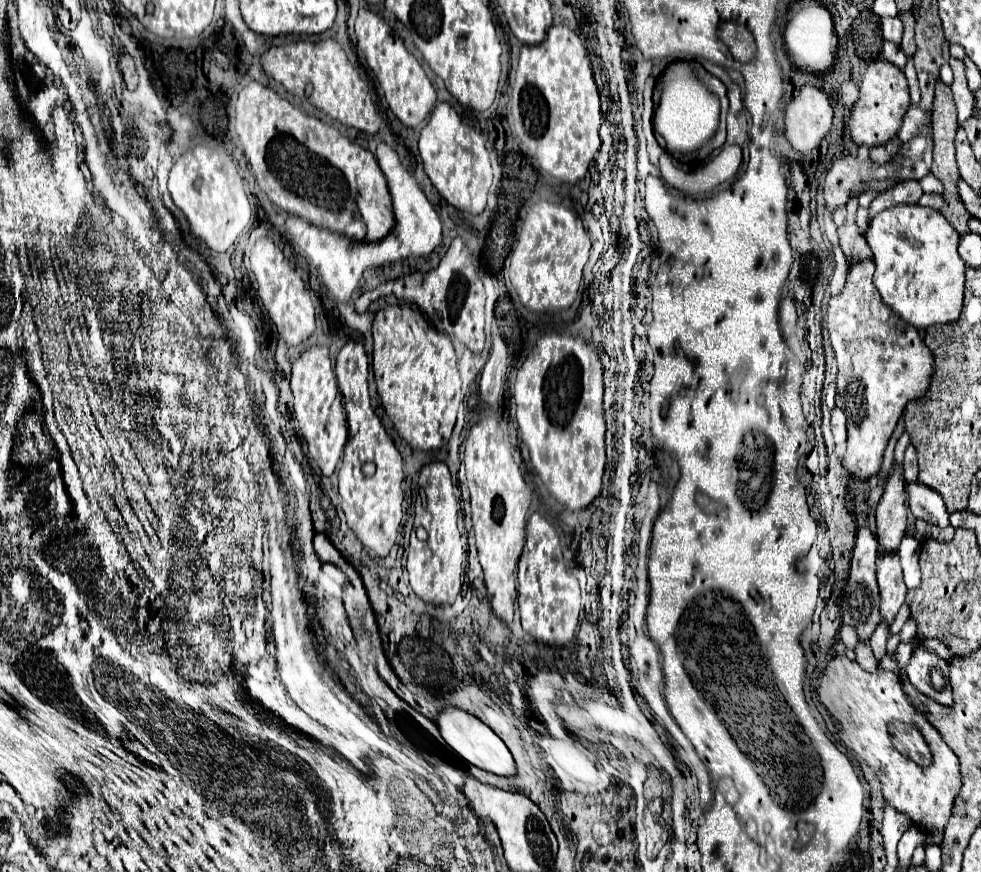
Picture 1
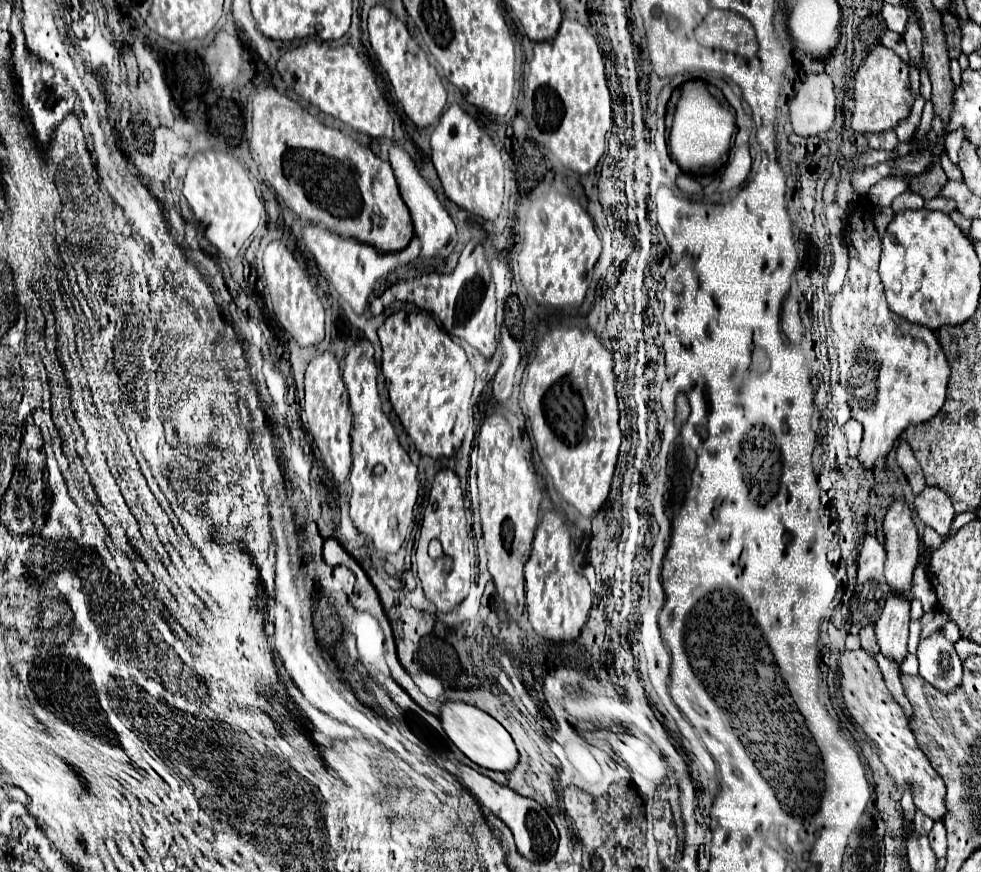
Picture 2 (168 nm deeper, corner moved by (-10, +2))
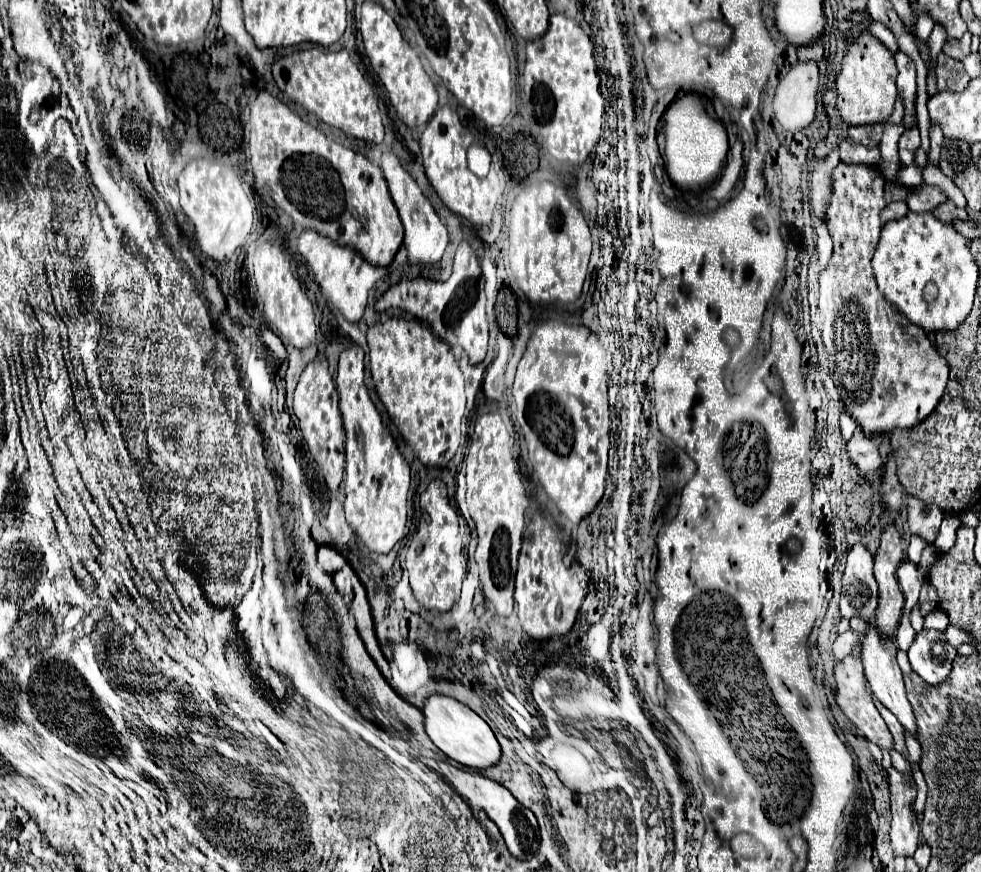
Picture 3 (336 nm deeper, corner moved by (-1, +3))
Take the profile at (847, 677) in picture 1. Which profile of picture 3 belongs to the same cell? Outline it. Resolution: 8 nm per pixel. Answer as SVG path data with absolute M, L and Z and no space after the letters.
M845 657L843 661L839 661L839 665L835 667L835 681L837 681L837 691L835 691L837 705L849 717L849 721L859 729L859 733L865 739L869 739L871 743L875 743L879 747L891 749L893 747L893 737L891 737L891 733L889 733L883 717L879 715L879 711L877 711L877 707L873 703L871 693L867 691L867 683L865 683L865 677L863 677L861 659L859 657Z

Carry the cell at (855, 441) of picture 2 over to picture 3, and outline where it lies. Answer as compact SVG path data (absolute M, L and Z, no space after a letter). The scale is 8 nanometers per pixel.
M861 429L855 431L855 435L851 437L851 441L847 443L847 451L849 451L849 457L851 461L863 471L877 471L881 469L883 461L879 457L879 451L877 451L877 441L869 435L865 435Z

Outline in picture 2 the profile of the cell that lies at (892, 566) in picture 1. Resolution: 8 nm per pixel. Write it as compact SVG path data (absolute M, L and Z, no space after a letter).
M892 592L876 622L876 638L880 642L882 654L894 658L898 664L906 656L908 624L910 624L910 598Z

